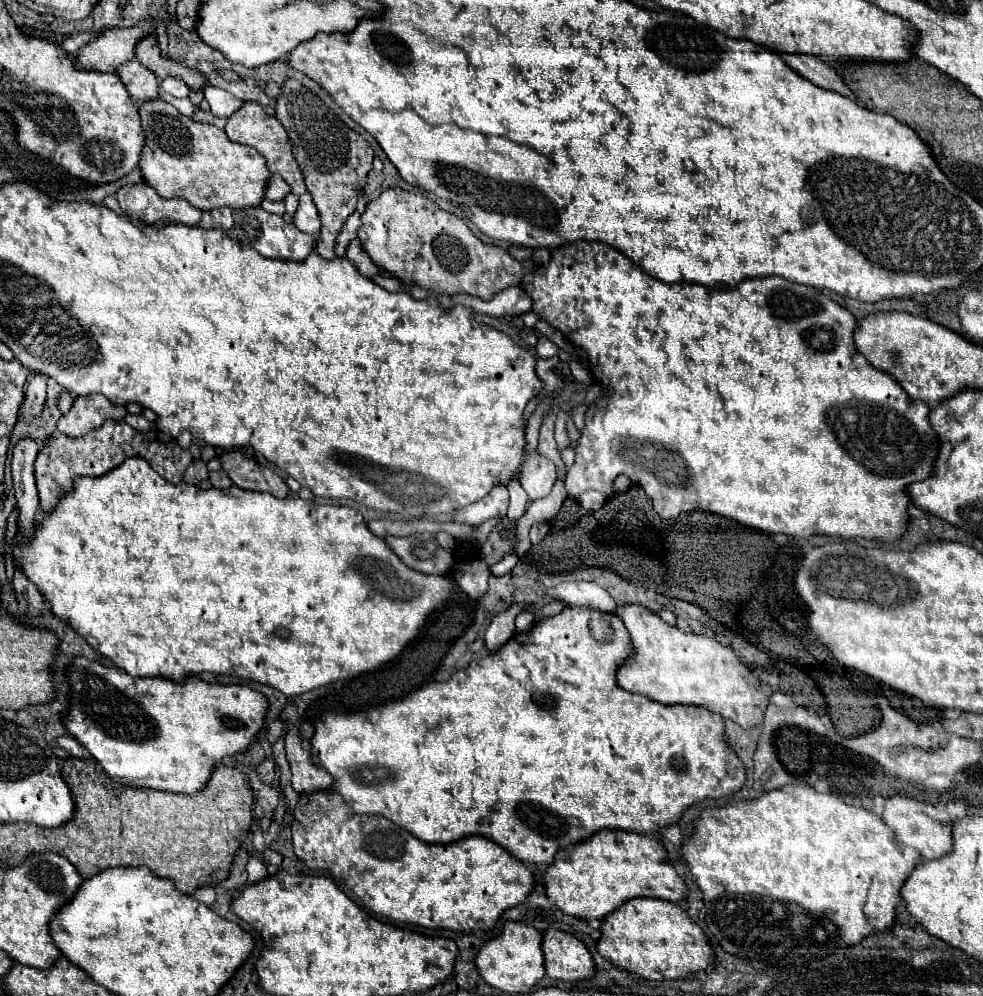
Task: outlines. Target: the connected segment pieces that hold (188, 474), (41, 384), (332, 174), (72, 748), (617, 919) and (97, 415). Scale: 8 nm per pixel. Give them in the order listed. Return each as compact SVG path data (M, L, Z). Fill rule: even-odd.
M195 460L187 470L185 470L185 476L183 476L183 482L187 484L199 484L201 480L207 478L207 466L203 460Z
M33 372L29 376L29 384L27 384L27 390L25 390L21 416L37 416L37 412L43 408L45 396L47 396L45 390L47 390L47 376Z
M295 78L285 80L281 86L281 96L275 102L275 118L285 126L289 134L293 156L303 172L307 190L313 196L321 216L317 252L323 258L335 258L335 236L339 234L347 216L355 212L357 192L365 186L373 162L373 148L369 142L341 120L341 112L333 112L329 106L331 102L321 102L317 94L313 94Z
M61 736L61 738L57 738L57 744L59 744L61 748L65 748L67 752L71 752L73 756L83 756L83 754L85 754L83 744L79 744L73 736Z
M633 898L605 916L597 950L615 966L645 980L679 980L707 970L715 962L715 952L705 932L689 914L667 900Z
M103 394L79 396L69 410L69 414L61 416L59 432L67 436L83 436L95 428L99 428L105 420L123 420L127 416L125 406L111 404Z

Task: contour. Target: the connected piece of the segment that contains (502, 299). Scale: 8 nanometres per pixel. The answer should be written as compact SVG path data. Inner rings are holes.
M519 286L507 288L507 290L503 290L503 292L497 292L489 302L479 300L479 298L473 298L473 296L465 296L465 294L453 296L453 302L471 308L471 310L477 312L477 314L481 312L481 314L495 316L495 318L525 314L525 312L529 312L531 306L533 306L533 300L531 300L531 298L525 294L525 290L519 288Z

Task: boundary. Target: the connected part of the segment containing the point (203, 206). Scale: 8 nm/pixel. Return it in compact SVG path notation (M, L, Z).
M165 100L139 104L139 116L147 136L139 168L149 186L163 198L183 198L193 208L209 212L229 206L233 210L261 206L271 172L265 158L251 146L235 144L213 124L201 124L183 114Z

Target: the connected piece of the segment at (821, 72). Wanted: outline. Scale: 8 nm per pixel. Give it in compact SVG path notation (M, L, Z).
M779 54L797 74L801 74L803 78L811 80L813 84L825 88L825 90L835 90L843 96L855 98L855 94L851 92L851 88L845 84L845 80L835 72L835 68L827 66L825 62L817 60L815 56L807 56L807 54Z

